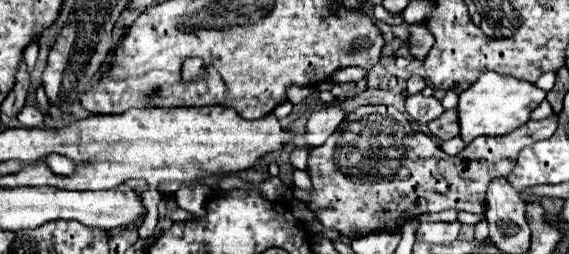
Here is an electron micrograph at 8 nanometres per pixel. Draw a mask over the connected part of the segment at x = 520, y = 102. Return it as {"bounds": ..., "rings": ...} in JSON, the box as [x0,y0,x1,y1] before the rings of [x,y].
{"bounds":[458,71,546,143],"rings":[[[494,71],[484,73],[470,89],[460,93],[458,117],[460,117],[460,135],[466,143],[478,135],[504,135],[512,133],[524,121],[530,119],[530,113],[546,99],[546,91],[536,87],[530,81],[516,79],[512,75],[500,75]]]}

